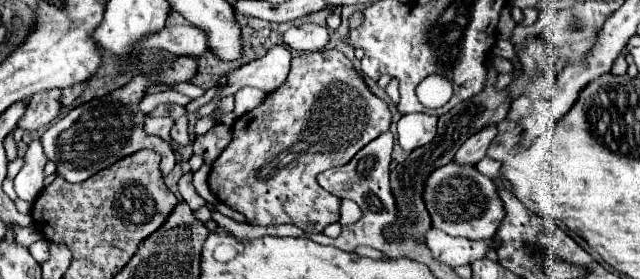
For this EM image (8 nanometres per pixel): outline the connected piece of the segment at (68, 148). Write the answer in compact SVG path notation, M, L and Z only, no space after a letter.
M196 57L168 59L150 73L150 81L146 81L144 75L134 75L128 85L124 85L104 97L96 97L88 103L74 107L68 115L58 119L54 125L50 125L42 133L40 141L44 147L44 155L56 163L56 173L60 177L64 177L68 183L82 183L82 181L90 179L94 173L100 173L102 169L114 165L114 161L120 161L122 157L136 153L136 149L156 151L162 157L160 169L164 175L168 175L176 163L174 151L168 141L148 135L144 131L144 121L148 115L140 111L140 101L150 87L154 87L154 85L174 87L178 83L190 81L196 73L198 73Z

